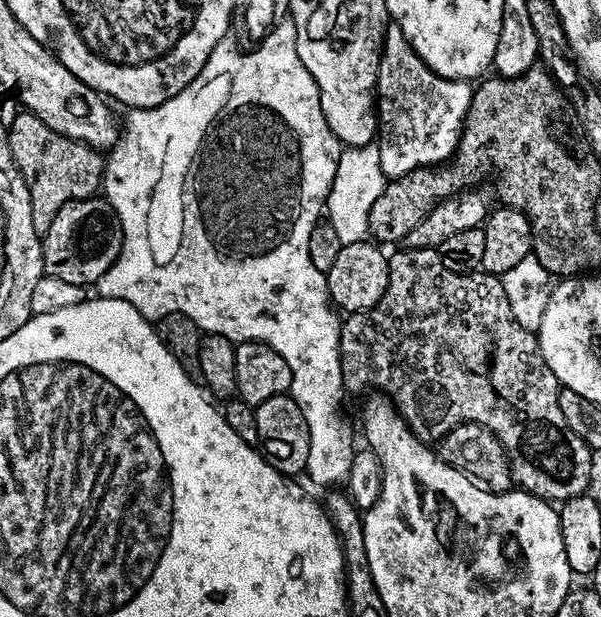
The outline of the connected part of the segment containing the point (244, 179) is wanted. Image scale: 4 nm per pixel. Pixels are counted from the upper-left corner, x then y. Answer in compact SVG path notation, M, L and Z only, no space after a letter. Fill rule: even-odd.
M287 17L261 36L262 44L255 51L241 55L238 47L230 43L229 38L220 40L210 51L204 69L176 97L164 101L159 107L139 107L125 112L124 126L118 136L118 142L109 148L104 159L101 190L107 203L111 203L122 226L122 248L116 261L100 277L96 284L97 294L103 299L123 299L128 301L145 319L157 321L173 311L184 313L196 321L199 331L220 337L228 337L235 345L239 343L269 343L284 361L288 361L290 370L290 390L288 394L300 405L304 421L308 421L310 448L305 474L310 475L314 483L325 489L333 488L345 480L352 469L352 457L356 450L354 435L350 432L350 423L344 416L338 415L342 407L344 388L341 375L341 331L340 315L330 302L326 288L326 276L323 271L312 265L308 257L308 237L312 229L323 218L326 199L330 196L332 181L336 177L336 165L340 161L344 144L334 136L324 113L320 109L320 89L312 81L312 73L304 69L300 53L296 53L296 25Z

